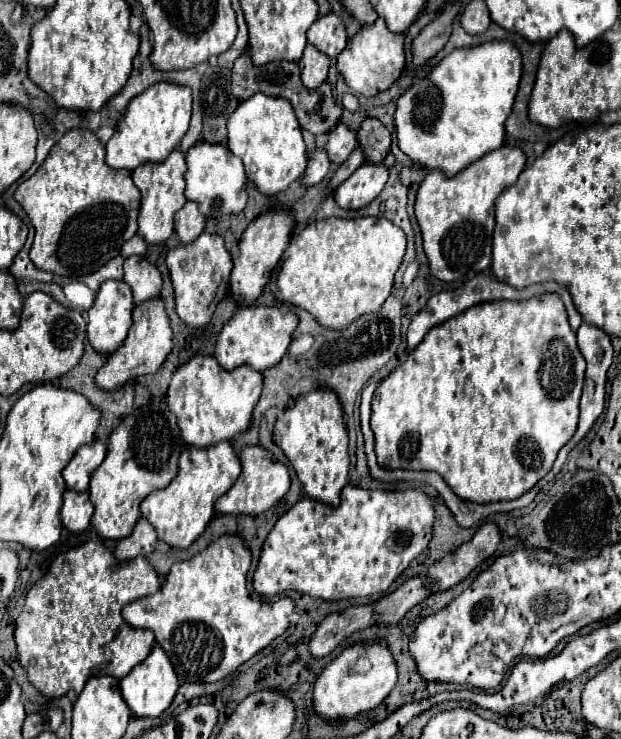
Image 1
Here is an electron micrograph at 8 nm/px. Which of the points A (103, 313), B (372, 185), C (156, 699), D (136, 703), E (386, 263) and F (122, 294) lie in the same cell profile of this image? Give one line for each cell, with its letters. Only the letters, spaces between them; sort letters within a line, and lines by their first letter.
A F
B
C D
E

